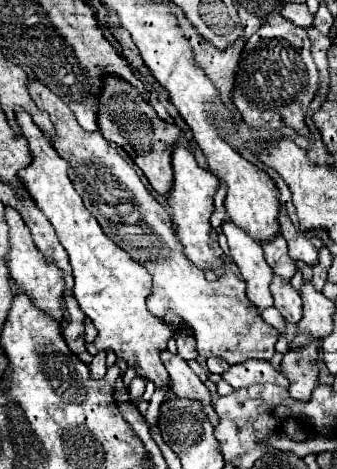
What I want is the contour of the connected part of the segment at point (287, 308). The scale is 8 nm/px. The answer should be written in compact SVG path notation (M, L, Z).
M274 275L270 291L274 297L274 307L282 313L282 317L286 321L298 323L302 319L302 301L298 291L292 289L290 281L284 281L280 275Z

